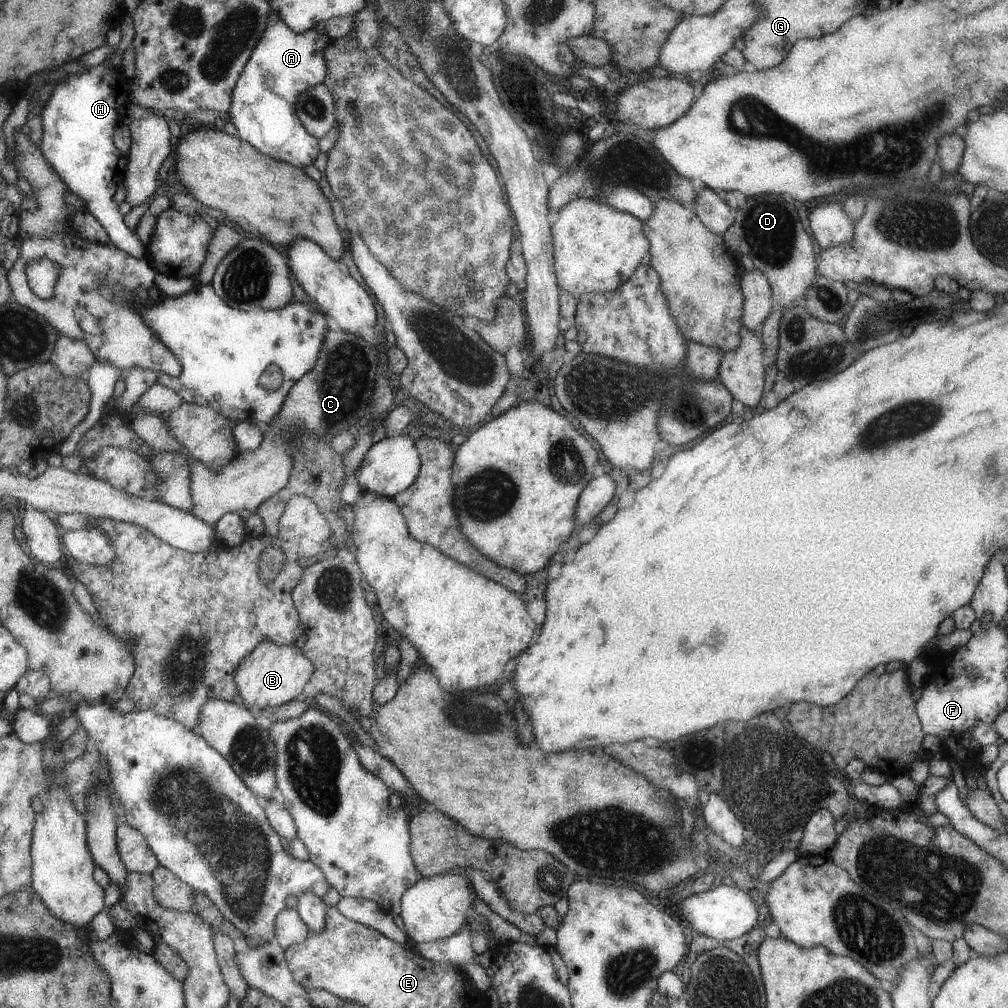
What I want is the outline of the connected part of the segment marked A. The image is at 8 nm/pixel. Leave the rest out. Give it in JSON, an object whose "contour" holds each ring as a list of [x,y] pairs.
{"contour":[[[270,12],[267,30],[255,47],[255,51],[252,52],[250,62],[239,77],[235,85],[234,96],[232,96],[233,104],[228,116],[236,125],[239,137],[250,145],[254,145],[260,153],[303,170],[306,170],[306,166],[316,160],[320,152],[318,140],[311,135],[311,132],[308,132],[307,128],[304,128],[303,121],[299,119],[296,112],[297,96],[306,88],[322,84],[327,78],[327,59],[323,50],[331,40],[326,32],[319,32],[316,27],[297,33],[283,20],[279,12]]]}

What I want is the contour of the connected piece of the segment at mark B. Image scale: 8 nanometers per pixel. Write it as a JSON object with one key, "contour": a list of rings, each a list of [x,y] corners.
{"contour":[[[263,641],[251,655],[247,655],[239,663],[235,671],[235,684],[238,694],[249,709],[258,706],[262,710],[294,701],[303,693],[314,673],[315,666],[312,666],[310,658],[302,654],[302,650],[295,644],[278,645],[271,641]]]}

